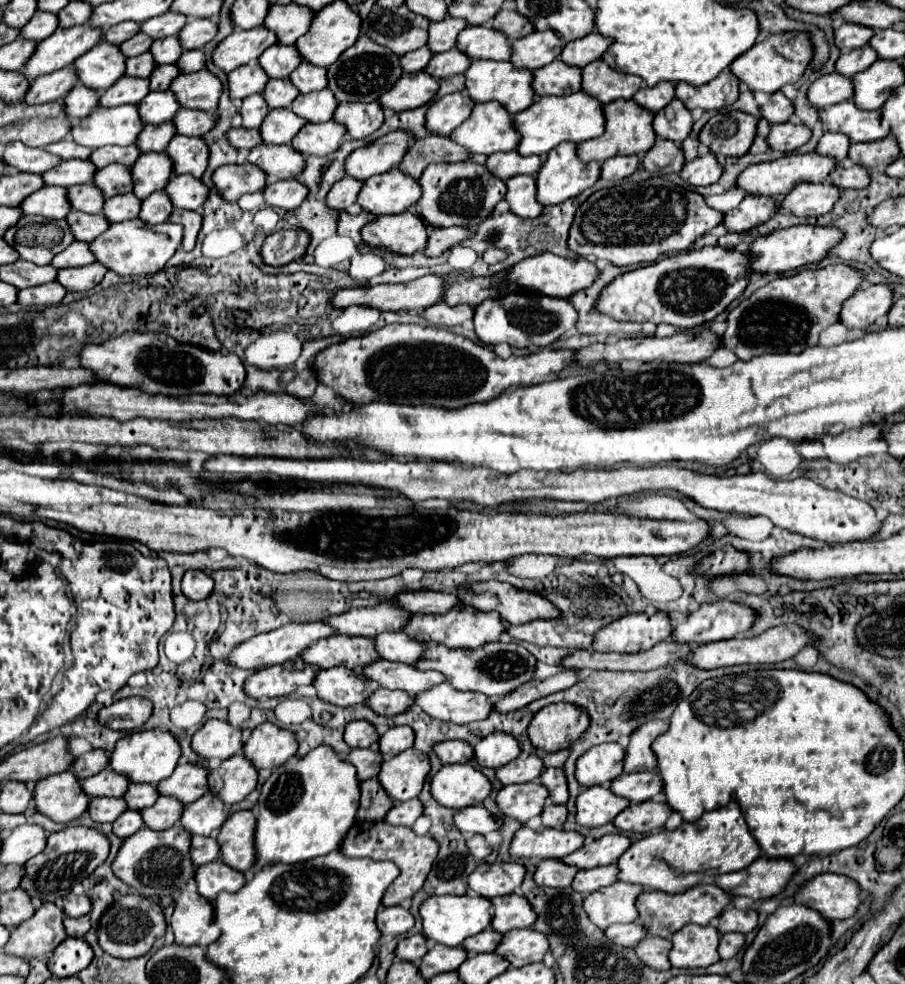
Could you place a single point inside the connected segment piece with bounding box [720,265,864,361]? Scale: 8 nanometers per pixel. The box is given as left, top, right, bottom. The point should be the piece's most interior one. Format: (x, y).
(786, 316)

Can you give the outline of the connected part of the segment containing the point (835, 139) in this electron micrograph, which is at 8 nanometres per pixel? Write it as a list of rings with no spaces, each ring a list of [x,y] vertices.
[[[824,133],[818,141],[816,153],[832,157],[836,161],[836,167],[842,167],[842,161],[848,155],[848,137],[842,133]]]

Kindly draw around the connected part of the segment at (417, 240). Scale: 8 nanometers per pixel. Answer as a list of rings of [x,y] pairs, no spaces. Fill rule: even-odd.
[[[412,211],[376,217],[362,227],[362,241],[398,255],[412,255],[426,245],[426,225]]]

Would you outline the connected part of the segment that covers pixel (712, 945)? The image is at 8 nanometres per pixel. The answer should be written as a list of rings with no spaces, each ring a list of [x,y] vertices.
[[[684,925],[672,937],[670,963],[672,967],[708,967],[716,963],[718,957],[718,929],[714,925]]]

